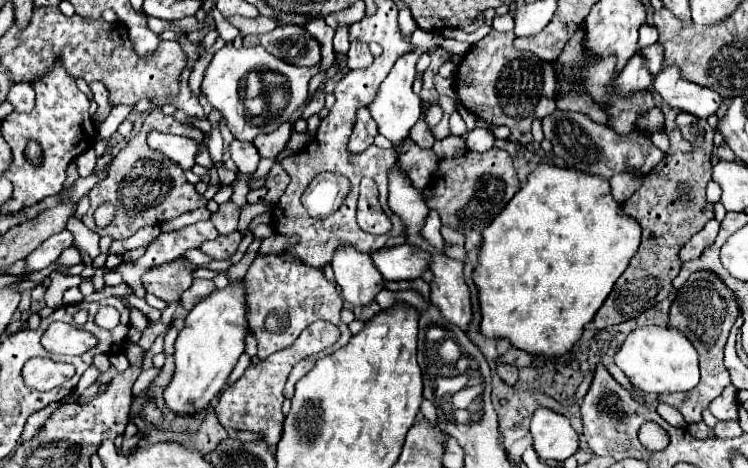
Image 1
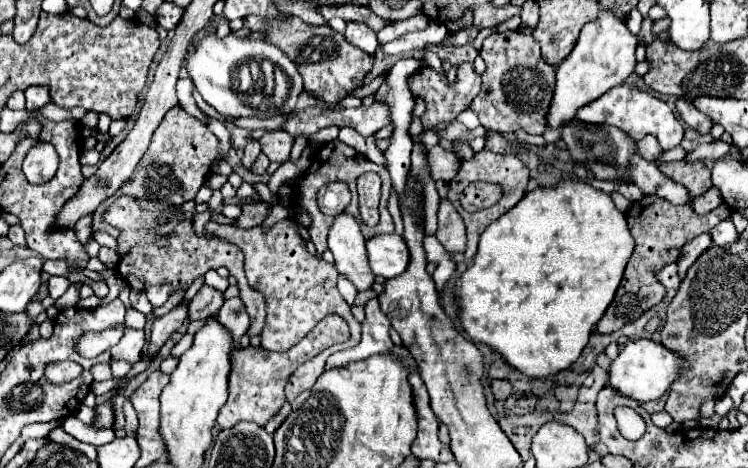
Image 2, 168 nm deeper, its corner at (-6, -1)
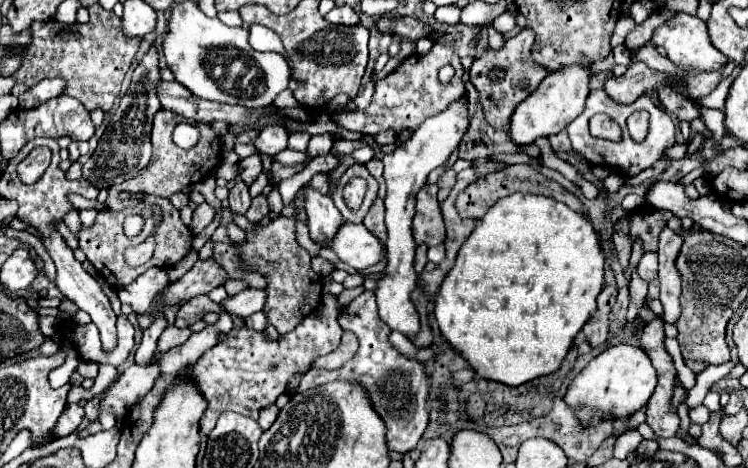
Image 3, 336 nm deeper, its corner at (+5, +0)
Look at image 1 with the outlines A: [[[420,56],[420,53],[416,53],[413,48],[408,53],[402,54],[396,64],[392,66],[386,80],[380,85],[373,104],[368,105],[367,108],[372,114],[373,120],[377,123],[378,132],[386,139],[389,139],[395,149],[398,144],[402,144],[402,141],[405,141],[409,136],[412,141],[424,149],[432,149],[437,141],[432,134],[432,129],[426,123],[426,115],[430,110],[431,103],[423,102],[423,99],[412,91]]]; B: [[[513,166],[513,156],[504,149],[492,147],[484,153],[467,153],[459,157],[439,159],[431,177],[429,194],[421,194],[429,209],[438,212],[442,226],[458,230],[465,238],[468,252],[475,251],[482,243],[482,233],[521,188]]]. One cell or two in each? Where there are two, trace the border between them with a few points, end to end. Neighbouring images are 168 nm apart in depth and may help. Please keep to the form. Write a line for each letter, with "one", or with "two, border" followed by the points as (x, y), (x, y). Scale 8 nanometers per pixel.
A: two, border (422, 101), (420, 103), (421, 113), (418, 120), (409, 130), (409, 135)
B: one

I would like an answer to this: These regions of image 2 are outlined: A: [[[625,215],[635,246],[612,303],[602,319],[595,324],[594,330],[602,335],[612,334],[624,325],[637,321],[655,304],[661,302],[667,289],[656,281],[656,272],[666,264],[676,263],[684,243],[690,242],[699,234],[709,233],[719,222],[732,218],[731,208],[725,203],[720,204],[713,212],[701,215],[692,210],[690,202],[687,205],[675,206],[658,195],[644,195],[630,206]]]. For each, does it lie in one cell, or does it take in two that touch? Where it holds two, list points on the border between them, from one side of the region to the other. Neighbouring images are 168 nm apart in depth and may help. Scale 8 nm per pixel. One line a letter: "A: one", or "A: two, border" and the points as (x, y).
A: one

